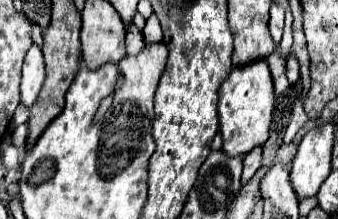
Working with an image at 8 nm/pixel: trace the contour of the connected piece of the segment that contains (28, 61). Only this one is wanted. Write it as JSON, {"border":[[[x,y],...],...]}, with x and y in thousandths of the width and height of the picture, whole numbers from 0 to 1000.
{"border":[[[95,201],[65,292],[65,356],[59,356],[59,475],[65,484],[83,493],[101,475],[101,447],[112,447],[112,411],[124,402],[130,347],[136,338],[130,338],[124,237],[107,201]]]}

